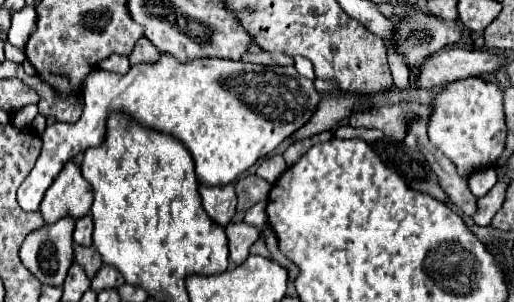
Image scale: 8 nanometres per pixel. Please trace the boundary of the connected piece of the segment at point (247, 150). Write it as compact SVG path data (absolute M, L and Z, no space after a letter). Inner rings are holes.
M161 53L155 63L137 63L125 75L99 69L83 83L85 107L81 119L77 123L53 123L41 135L41 153L21 183L17 201L23 211L37 211L63 165L77 153L105 141L111 113L123 113L143 127L179 139L193 155L199 183L215 187L233 183L257 159L301 129L313 115L317 101L319 93L313 81L299 75L295 67L261 67L229 59L179 63L173 55ZM261 91L263 95L259 95Z

